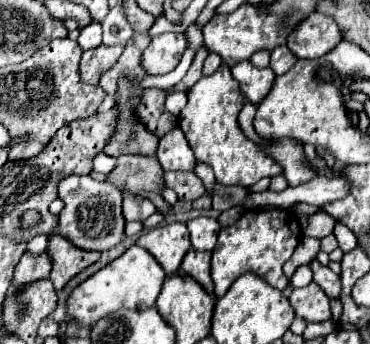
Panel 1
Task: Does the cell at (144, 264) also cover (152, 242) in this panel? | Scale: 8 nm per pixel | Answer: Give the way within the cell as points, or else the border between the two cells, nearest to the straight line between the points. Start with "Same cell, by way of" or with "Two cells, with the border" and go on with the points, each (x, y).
Two cells, with the border (136, 244), (153, 255), (153, 258), (162, 266), (167, 276)

